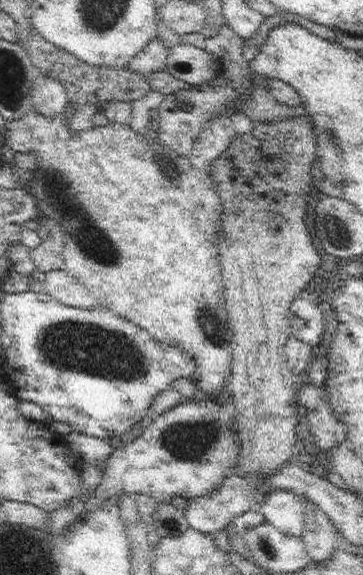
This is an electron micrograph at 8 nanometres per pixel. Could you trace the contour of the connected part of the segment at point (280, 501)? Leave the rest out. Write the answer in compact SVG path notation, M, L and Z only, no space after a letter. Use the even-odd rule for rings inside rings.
M276 489L261 505L260 511L269 525L282 533L302 536L305 517L304 504L300 495L293 490Z

